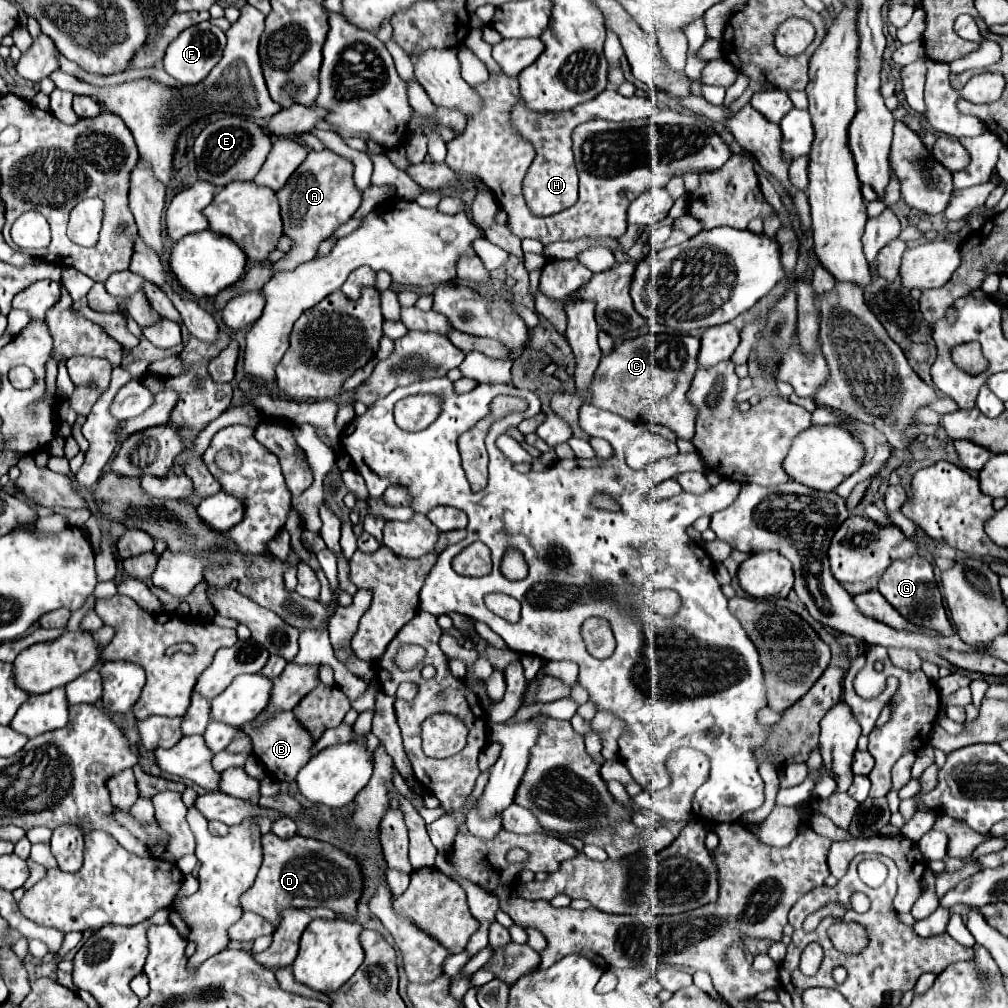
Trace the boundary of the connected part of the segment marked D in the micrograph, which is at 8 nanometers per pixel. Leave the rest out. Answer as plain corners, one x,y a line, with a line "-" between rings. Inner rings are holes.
267,833
261,841
263,865
253,887
249,887
241,897
241,907
245,911
253,911
273,925
279,923
279,911
285,907
329,907
335,913
355,915
357,899
361,895
361,873
357,863
347,853
325,841
299,835
291,839
281,839
275,833

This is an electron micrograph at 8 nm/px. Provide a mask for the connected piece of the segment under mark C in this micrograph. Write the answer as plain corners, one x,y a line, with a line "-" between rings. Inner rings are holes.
647,333
647,335
639,335
635,339
627,339
621,345
613,347
613,351
609,355
603,355
599,361
599,367
591,379
589,385
589,397
585,399
579,391
567,393
567,391
559,391
555,393
555,397
551,399
551,409
561,415
573,429
573,437
581,437
581,439
589,439
583,429
579,427
579,409
585,403
593,403
599,409
609,409
611,413
617,413
633,423
645,421
645,423
661,423
665,427
669,427
679,439
693,439
695,433
695,407
687,401
687,391
689,385
693,381
693,373
697,369
697,353
699,353
699,339
693,335
665,335
665,333

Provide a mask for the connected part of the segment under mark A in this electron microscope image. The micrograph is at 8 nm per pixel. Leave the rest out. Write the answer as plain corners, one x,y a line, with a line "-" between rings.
325,149
325,151
311,151
307,155
307,159
289,177
285,187
277,191
277,199
279,199
279,205
281,205
283,233
293,241
291,251
287,251
285,257
279,259
277,263
267,263
267,265
257,263
257,265
253,265
237,285
233,285
233,287
229,287
229,289
225,289
217,295
217,309
223,309
225,303
231,297
235,297
237,293
249,291
249,289
261,289
275,273
295,269
297,265
315,257
319,243
323,239
331,237
333,231
337,231
343,223
347,223
355,215
355,211
361,205
361,191
353,183
351,161
339,157
337,153
333,153
329,149

